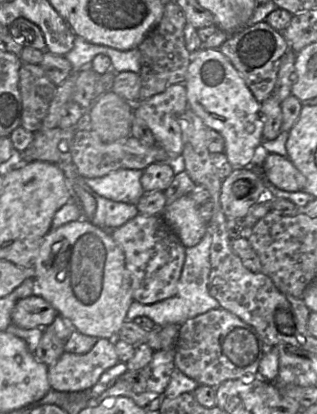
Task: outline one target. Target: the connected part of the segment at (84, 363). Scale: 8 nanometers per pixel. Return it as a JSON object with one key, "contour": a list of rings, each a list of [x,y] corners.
{"contour":[[[100,338],[91,350],[84,354],[63,352],[54,366],[49,367],[48,381],[52,390],[74,393],[89,391],[98,382],[100,376],[120,362],[114,347],[114,339]]]}

